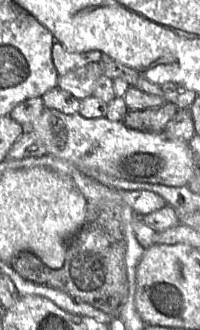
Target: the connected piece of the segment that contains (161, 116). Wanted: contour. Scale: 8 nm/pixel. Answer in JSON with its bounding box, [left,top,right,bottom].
[123,102,178,132]

